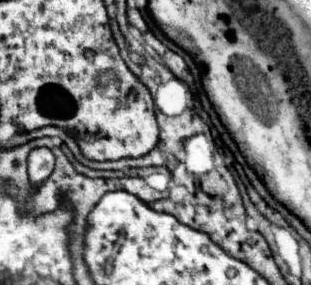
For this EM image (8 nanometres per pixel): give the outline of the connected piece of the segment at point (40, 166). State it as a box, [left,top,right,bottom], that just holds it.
[29,149,55,189]

